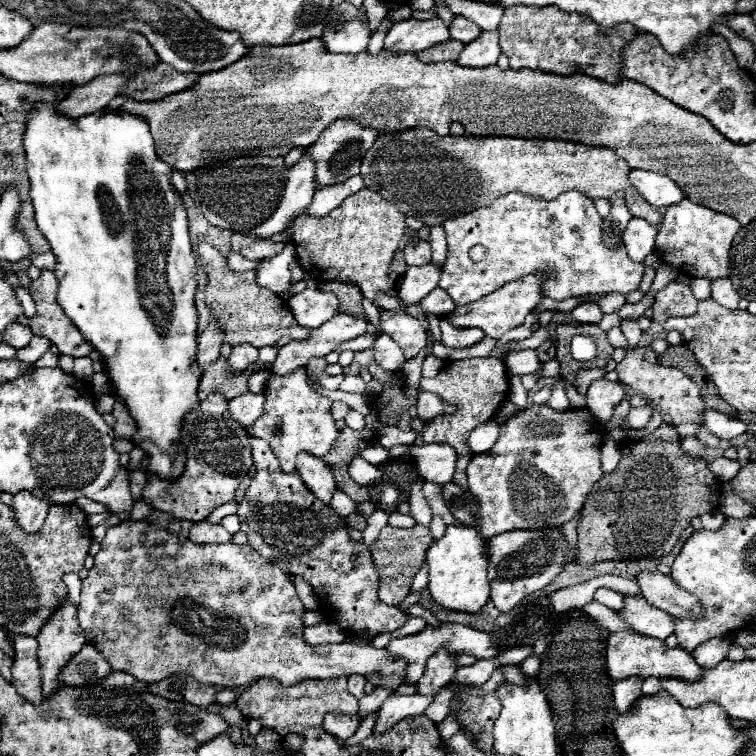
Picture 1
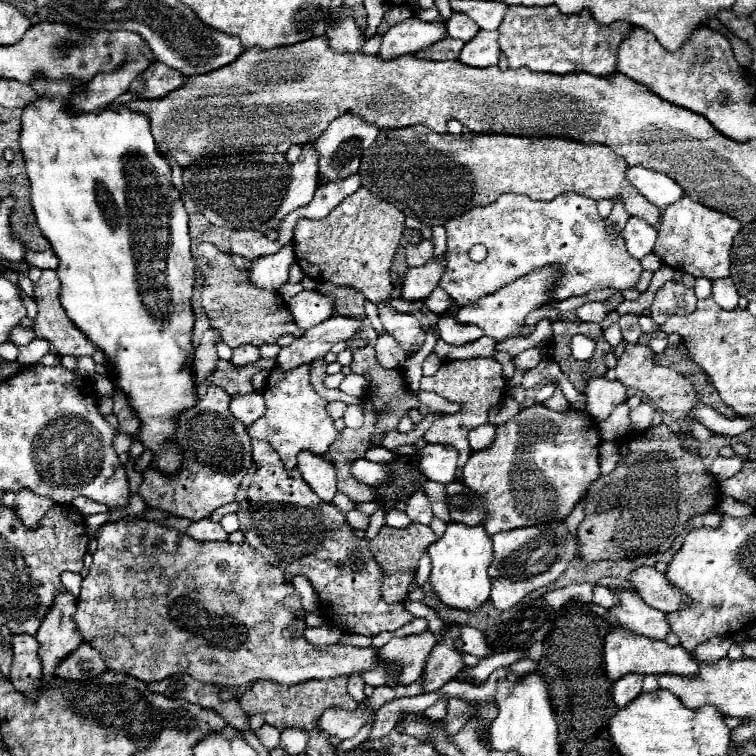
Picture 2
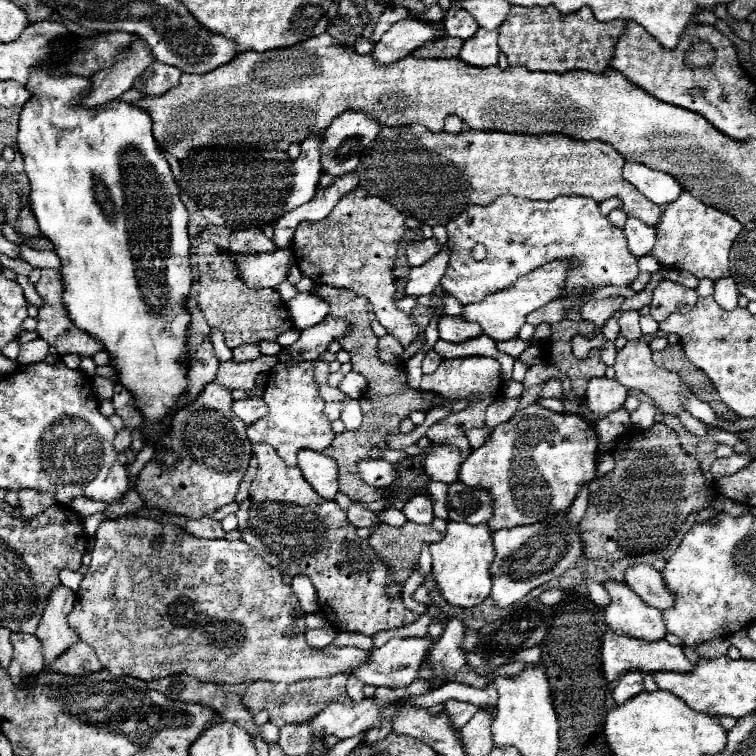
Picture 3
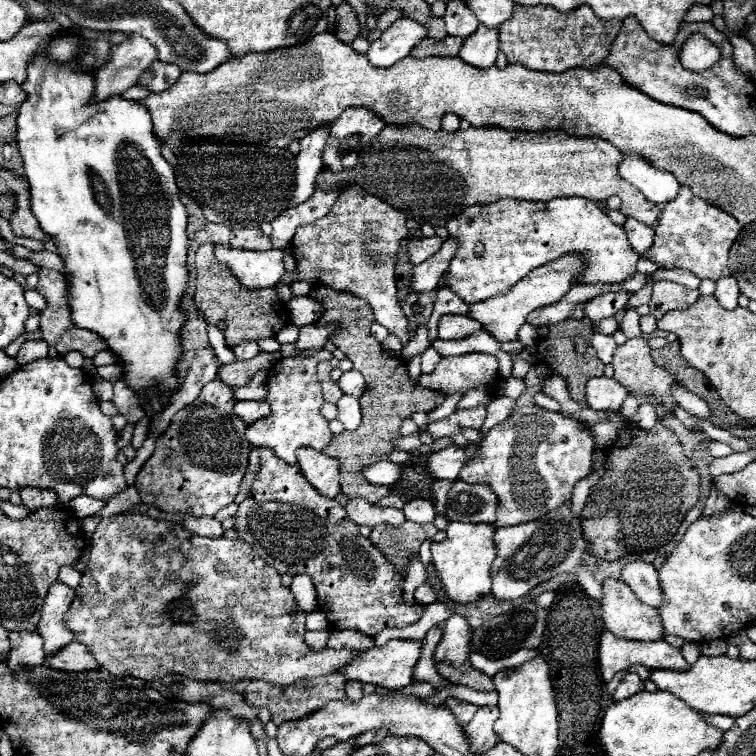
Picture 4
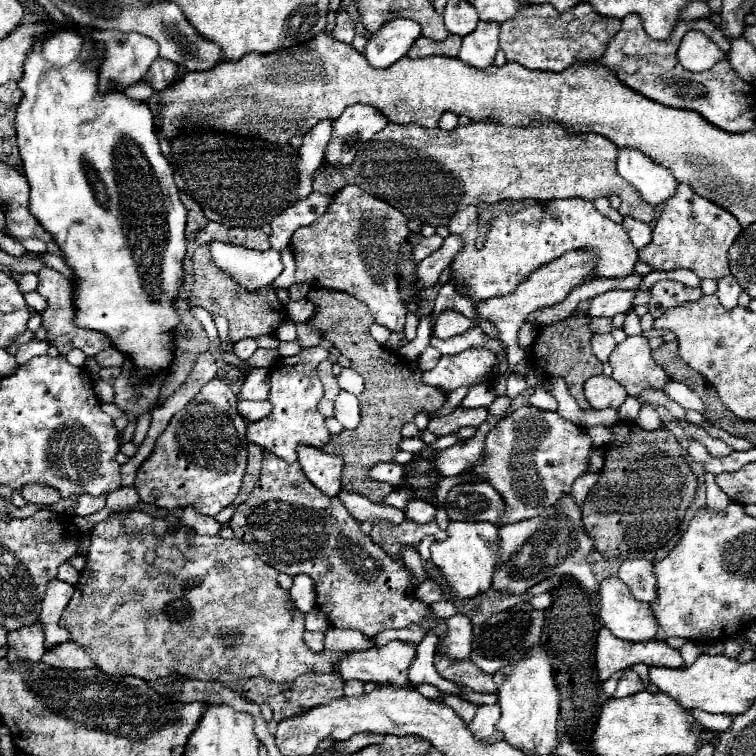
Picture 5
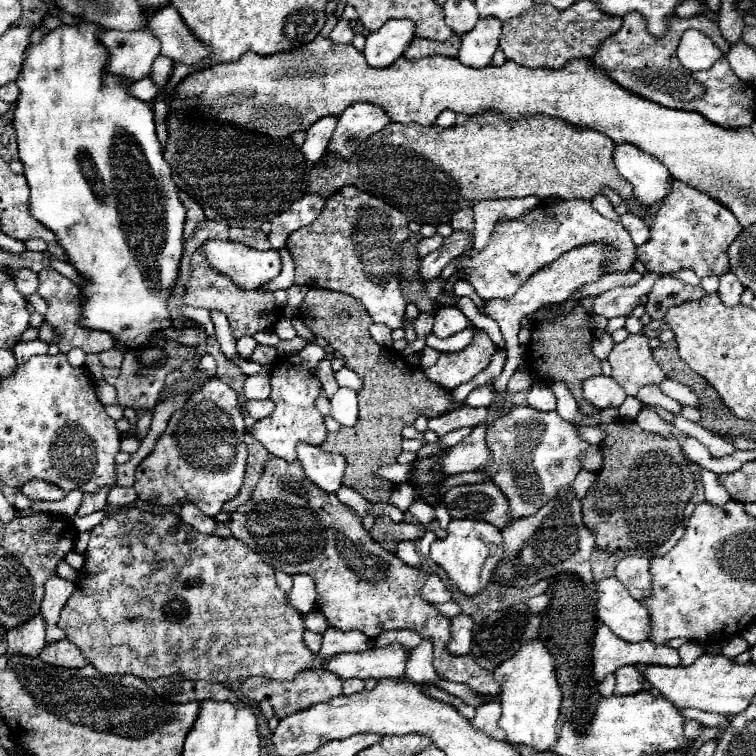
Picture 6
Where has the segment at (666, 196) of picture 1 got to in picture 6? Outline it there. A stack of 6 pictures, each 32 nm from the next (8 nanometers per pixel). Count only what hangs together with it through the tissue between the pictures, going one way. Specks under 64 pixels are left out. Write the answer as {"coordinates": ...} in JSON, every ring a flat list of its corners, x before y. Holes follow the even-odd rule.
{"coordinates":[[616,144,614,162,620,176,634,186,634,194,642,204,660,204,672,188,674,178,668,168,632,144]]}

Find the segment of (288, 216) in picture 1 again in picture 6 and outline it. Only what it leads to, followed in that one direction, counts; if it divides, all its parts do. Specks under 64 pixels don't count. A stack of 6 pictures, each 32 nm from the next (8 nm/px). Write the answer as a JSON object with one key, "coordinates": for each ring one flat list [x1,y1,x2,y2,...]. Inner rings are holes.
{"coordinates":[[326,116,326,118,320,118,316,124,312,124,310,130,306,132,306,140,300,148,302,154,304,154,304,164,302,164,304,174,308,174,320,162,320,158,324,156,328,140,334,132,334,124,336,124,336,118]]}

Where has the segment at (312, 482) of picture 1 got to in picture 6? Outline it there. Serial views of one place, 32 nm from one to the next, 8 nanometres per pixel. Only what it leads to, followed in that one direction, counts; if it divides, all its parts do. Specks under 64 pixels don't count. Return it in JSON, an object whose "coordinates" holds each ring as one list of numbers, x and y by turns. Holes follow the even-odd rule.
{"coordinates":[[298,444,298,460,306,472,306,476,324,492,336,494,342,486,342,474,344,474,344,456,324,452,320,446,308,446]]}

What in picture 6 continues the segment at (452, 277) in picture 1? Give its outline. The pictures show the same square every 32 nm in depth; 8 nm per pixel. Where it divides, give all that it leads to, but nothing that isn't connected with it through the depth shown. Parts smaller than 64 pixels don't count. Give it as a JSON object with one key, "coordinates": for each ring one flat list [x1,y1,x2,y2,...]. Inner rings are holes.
{"coordinates":[[558,200,546,204,542,202,540,206,524,212,514,220,500,218,494,224,484,250,478,252,472,244,464,250,464,254,460,256,458,272,462,272,462,278,472,284,482,300,506,298,514,296,516,290,536,270,548,266,564,252,584,244,602,244,606,248,604,274,628,272,636,262,636,246,632,244,628,232,620,222,600,216,588,200],[464,208,460,212,456,212,450,220,450,226,452,230,462,230,462,232,468,232,468,234,474,234,474,214,472,214,472,208]]}

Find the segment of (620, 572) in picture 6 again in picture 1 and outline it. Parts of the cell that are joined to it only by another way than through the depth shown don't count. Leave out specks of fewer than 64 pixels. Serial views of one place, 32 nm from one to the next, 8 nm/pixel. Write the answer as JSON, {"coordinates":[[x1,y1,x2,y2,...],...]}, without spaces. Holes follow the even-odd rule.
{"coordinates":[[654,570,654,572,642,572,636,578,642,596,656,608,680,618,704,616,704,606,690,592,684,592,684,588,676,586,676,582,670,576,664,576,658,570]]}

